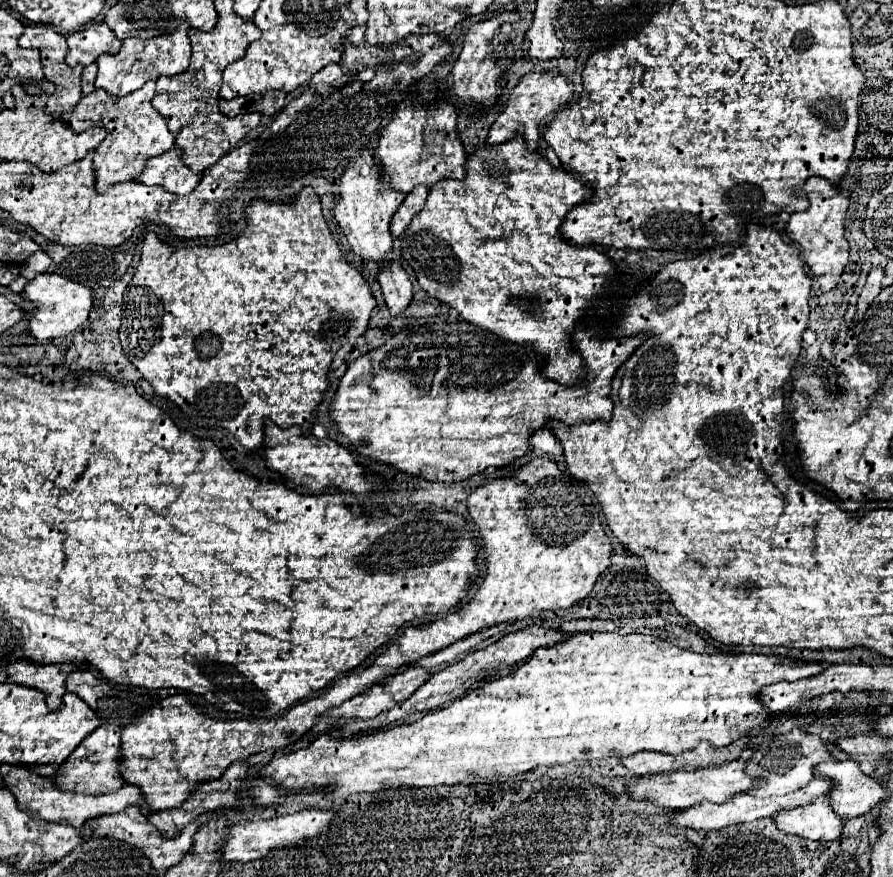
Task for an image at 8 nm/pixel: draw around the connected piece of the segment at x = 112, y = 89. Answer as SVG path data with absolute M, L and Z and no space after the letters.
M181 24L177 26L171 34L163 34L157 38L141 40L141 38L127 38L117 54L101 54L97 58L97 78L95 86L107 90L109 94L117 96L127 96L133 90L139 90L143 82L147 80L157 80L159 76L175 76L187 70L189 66L189 56L191 56L191 44L187 36L189 26Z

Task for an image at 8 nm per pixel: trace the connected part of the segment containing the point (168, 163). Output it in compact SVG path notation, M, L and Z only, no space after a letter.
M175 146L161 156L149 158L137 182L149 186L163 186L169 192L185 196L201 182L201 174L195 174L185 166L183 152Z

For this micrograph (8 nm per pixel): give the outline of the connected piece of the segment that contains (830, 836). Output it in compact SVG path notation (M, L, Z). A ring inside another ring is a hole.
M815 798L813 804L783 810L777 818L777 828L809 840L831 842L843 836L843 818L831 810L829 798Z

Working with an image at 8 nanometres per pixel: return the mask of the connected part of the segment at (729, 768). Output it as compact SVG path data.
M733 760L725 762L715 768L697 768L697 770L677 770L671 774L653 774L645 776L639 780L631 780L627 784L627 790L631 792L633 798L643 798L651 800L657 806L665 808L675 808L675 810L685 810L687 806L695 806L695 802L725 802L727 798L733 798L735 794L743 794L751 788L763 786L763 778L751 778L747 774L747 762L743 760Z

